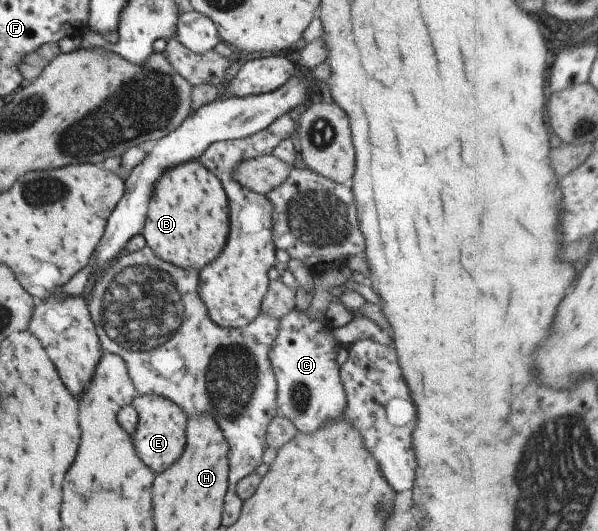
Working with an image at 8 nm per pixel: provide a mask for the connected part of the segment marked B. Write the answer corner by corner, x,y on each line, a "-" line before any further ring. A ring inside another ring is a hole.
193,159
164,170
154,182
140,235
162,261
199,272
223,248
228,220
226,194
219,179

